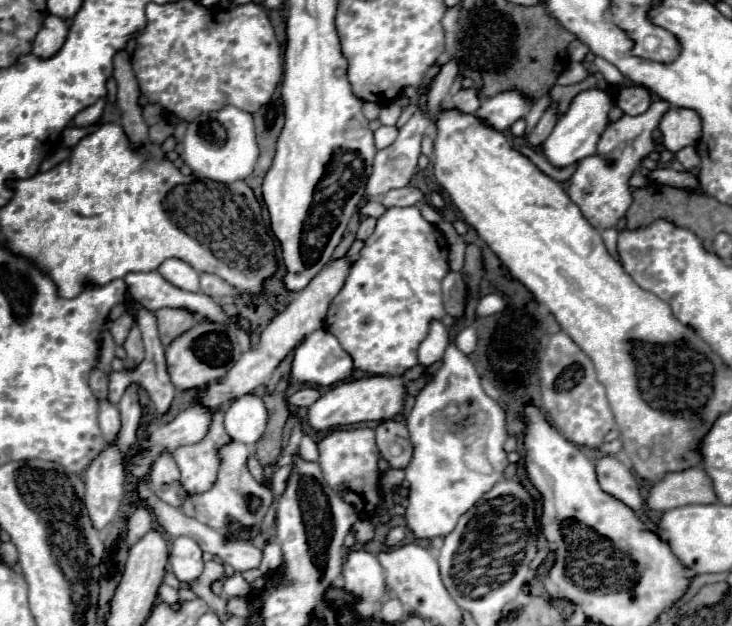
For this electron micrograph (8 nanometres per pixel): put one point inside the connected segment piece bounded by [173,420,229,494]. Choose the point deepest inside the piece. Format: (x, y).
(198, 462)

